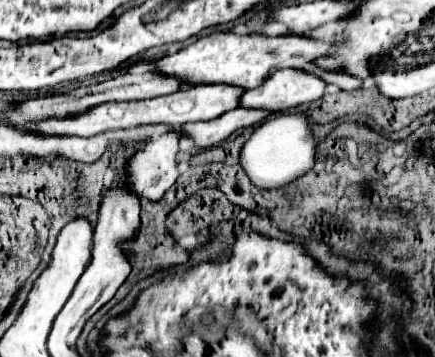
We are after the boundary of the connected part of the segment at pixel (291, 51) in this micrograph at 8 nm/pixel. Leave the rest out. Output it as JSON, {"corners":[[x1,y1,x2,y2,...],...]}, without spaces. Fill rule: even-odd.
{"corners":[[212,33,208,37,202,37,196,43,190,43,176,55,164,55,158,57,152,65,154,71,178,79,188,85,238,85,244,91,256,89,270,77,270,73,276,73,278,69,306,69,312,73,318,73,322,81,328,85,338,87,340,91,354,91,362,85,360,79,350,77,346,73,330,73,320,67,316,67,312,61,320,55,328,55,330,45,316,43,306,37,298,35,280,35,280,37,266,37,266,35,236,35,236,33]]}

